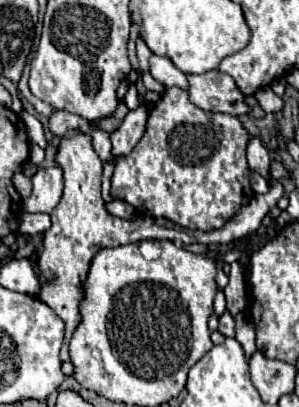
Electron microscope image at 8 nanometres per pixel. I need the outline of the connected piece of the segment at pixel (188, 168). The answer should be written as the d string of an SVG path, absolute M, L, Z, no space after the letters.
M170 87L150 109L146 131L138 145L132 149L130 155L118 161L112 175L110 191L116 199L130 203L138 215L166 217L172 223L178 223L188 229L222 229L250 199L250 169L246 163L248 141L250 133L244 129L238 117L224 113L206 113L190 103L188 91Z

